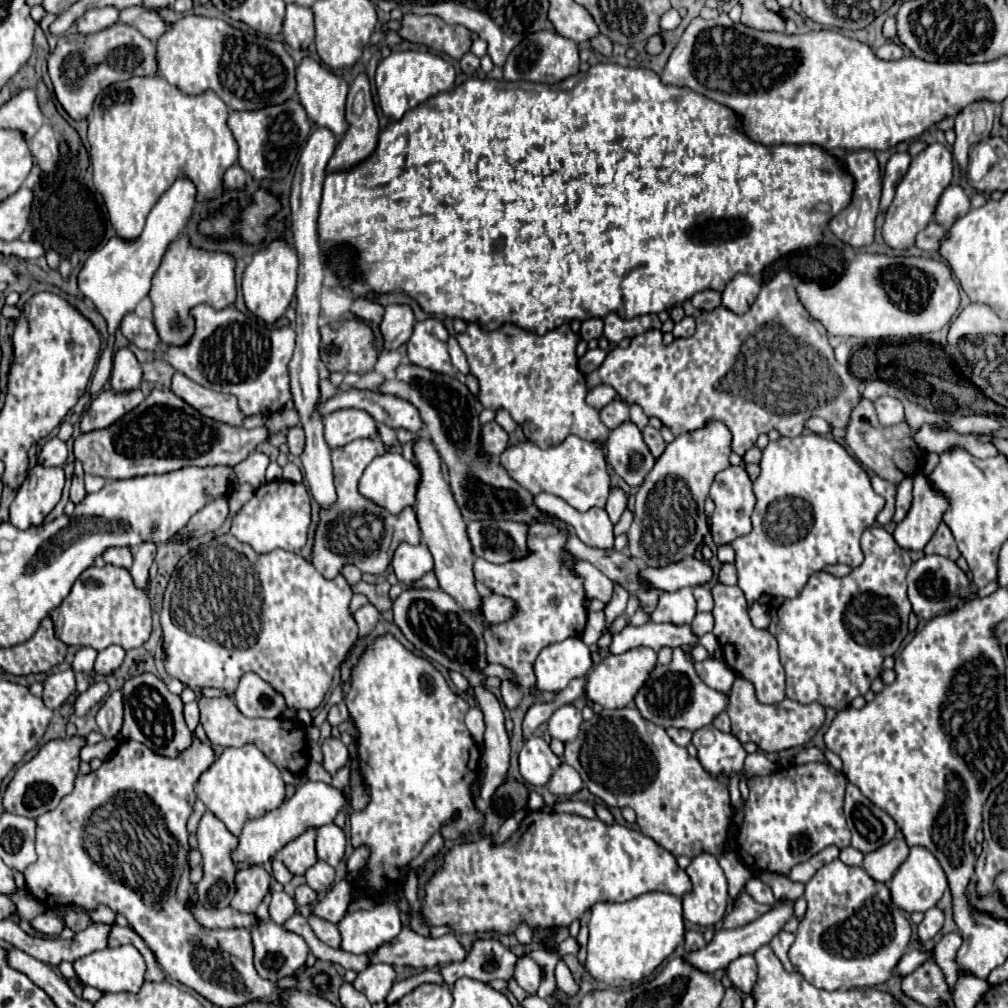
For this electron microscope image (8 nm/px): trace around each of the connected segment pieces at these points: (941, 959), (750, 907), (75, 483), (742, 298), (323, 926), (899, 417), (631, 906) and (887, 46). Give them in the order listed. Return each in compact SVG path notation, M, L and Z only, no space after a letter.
M948 933L944 935L936 945L934 945L934 953L936 953L936 963L938 967L944 971L944 979L948 983L948 991L954 993L954 983L956 983L956 951L962 945L962 937L958 933Z
M740 891L738 903L736 903L734 909L724 917L722 927L724 927L724 929L742 927L742 925L758 919L758 917L764 915L766 911L770 911L770 905L760 905L760 903L756 903L750 895L746 895L744 891Z
M72 477L72 487L70 487L70 499L74 503L80 503L82 499L86 497L86 491L84 491L84 481L80 477Z
M738 273L726 285L726 289L722 293L722 305L726 309L734 311L736 315L742 315L752 307L758 293L760 293L760 283L746 273Z
M308 915L308 921L310 921L310 925L312 925L312 929L314 929L314 933L318 935L320 941L324 941L326 945L336 947L336 949L340 947L340 931L338 931L336 925L332 925L328 921L322 921L314 915Z
M878 397L874 401L874 407L876 407L882 427L892 427L892 425L904 421L904 407L894 397Z
M644 893L626 903L596 903L588 919L586 969L608 987L628 987L648 977L684 941L682 901L670 893Z
M888 41L888 43L884 43L878 51L876 51L876 55L880 57L880 59L900 59L902 57L902 47L898 45L898 43L892 43L892 41Z

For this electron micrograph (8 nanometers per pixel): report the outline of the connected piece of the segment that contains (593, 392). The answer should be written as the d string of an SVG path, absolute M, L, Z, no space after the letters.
M598 385L598 387L590 389L590 391L588 391L588 397L586 397L588 405L592 405L592 407L596 407L596 409L606 407L606 405L612 403L614 399L616 399L616 391L614 391L612 387L608 387L608 385Z

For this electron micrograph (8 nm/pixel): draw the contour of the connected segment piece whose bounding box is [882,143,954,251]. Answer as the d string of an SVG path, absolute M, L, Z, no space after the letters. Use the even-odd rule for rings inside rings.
M930 143L922 153L918 153L912 159L908 173L904 175L904 179L896 187L894 201L886 211L882 237L884 237L884 243L888 247L900 249L900 251L906 251L906 249L914 247L916 235L934 219L938 199L940 199L942 191L950 185L952 175L954 175L952 153L940 143Z

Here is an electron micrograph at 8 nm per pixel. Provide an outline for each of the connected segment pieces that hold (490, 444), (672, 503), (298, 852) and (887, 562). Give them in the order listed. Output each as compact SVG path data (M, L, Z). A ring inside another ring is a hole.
M496 421L482 425L482 449L484 449L484 453L498 457L506 447L508 447L508 433Z
M710 419L696 431L678 435L666 445L666 451L656 459L656 465L636 493L634 523L628 531L630 555L642 557L642 561L650 567L664 567L694 555L708 533L704 501L714 475L730 465L730 445L732 433L716 419Z
M308 829L304 835L284 845L276 853L276 859L280 859L292 875L304 875L304 871L308 871L308 867L312 867L318 861L314 841L316 841L316 829Z
M868 527L862 533L862 551L864 563L852 569L846 577L832 577L824 571L818 571L810 577L808 585L796 599L784 599L780 605L776 601L770 605L770 633L776 637L780 647L780 661L786 671L786 697L798 703L812 703L818 701L824 707L832 707L842 711L850 707L850 703L858 695L866 695L870 689L872 679L878 677L884 657L894 655L908 633L908 615L912 611L910 601L906 597L906 573L912 565L908 551L900 549L894 537L882 527ZM856 605L868 605L870 619L876 613L876 621L868 621L866 631L852 627L846 619L846 613Z

